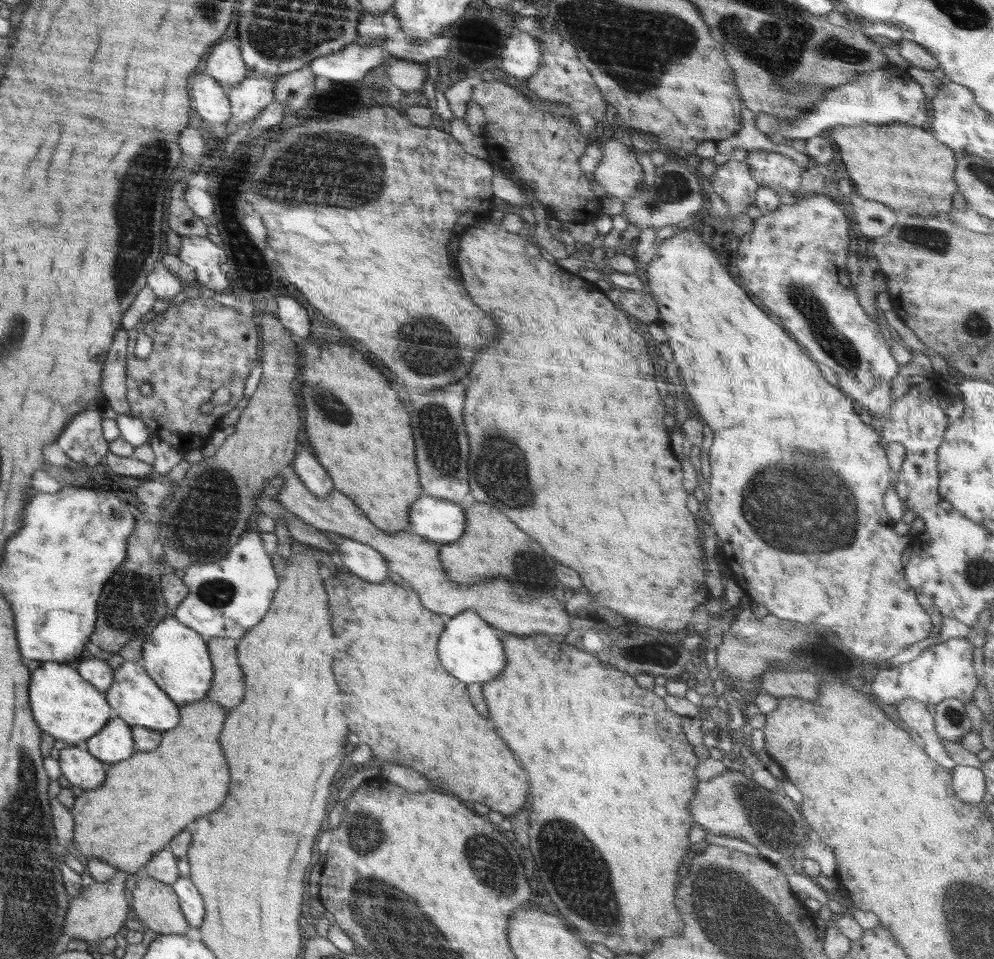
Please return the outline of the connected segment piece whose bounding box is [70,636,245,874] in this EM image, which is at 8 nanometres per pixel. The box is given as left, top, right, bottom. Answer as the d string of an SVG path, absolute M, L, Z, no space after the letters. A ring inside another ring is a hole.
M229 636L207 640L214 678L206 698L180 706L179 723L176 728L163 731L162 741L154 750L112 763L102 786L86 789L75 798L70 808L75 824L71 845L87 859L95 856L117 870L137 873L188 822L214 812L228 796L230 774L218 736L227 713L240 704L245 694L245 680L238 664L238 640ZM140 780L146 784L138 792ZM126 824L134 824L134 828Z

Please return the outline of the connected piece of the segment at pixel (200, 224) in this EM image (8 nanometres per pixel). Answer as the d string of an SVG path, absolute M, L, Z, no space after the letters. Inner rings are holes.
M188 180L176 182L170 188L170 196L168 196L168 204L166 204L166 213L168 215L168 228L184 236L208 236L206 232L206 224L196 213L190 210L190 207L183 200L183 194L188 188Z

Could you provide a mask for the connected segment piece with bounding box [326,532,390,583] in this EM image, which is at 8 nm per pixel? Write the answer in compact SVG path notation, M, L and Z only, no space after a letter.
M326 532L333 536L335 548L340 552L340 560L352 574L368 580L368 582L384 582L388 580L387 560L375 548L346 537L336 532Z

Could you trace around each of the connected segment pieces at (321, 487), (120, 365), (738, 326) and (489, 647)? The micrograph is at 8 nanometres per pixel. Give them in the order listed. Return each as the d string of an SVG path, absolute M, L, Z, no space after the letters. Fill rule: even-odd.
M299 445L292 466L298 479L302 481L304 487L312 495L318 498L326 498L334 490L332 480L312 452L313 450L310 448Z
M127 330L116 336L116 344L112 344L112 360L108 360L108 368L104 368L104 396L105 404L115 410L117 414L131 414L127 401Z
M677 232L672 237L658 240L647 258L649 266L646 270L646 276L649 294L660 308L662 330L668 336L668 344L672 348L672 354L674 354L678 368L682 370L684 380L690 380L684 384L686 384L686 390L690 392L690 398L696 404L696 410L700 412L700 418L714 432L714 444L710 450L710 468L712 468L710 492L712 492L712 496L708 502L708 512L710 512L710 516L714 516L712 518L714 532L724 542L722 552L728 558L726 564L736 574L740 574L740 576L734 576L734 580L736 580L742 595L751 601L764 604L770 614L782 620L791 620L800 624L822 624L830 628L843 644L852 650L854 656L866 658L868 662L870 660L878 660L878 662L886 660L884 664L887 664L891 658L912 646L914 642L928 638L932 628L930 615L918 603L918 593L911 588L905 579L905 567L902 565L902 552L904 552L904 548L910 546L914 536L911 534L896 536L894 534L896 522L891 520L884 510L884 504L882 504L882 496L891 484L891 472L885 453L885 444L883 444L881 433L877 427L866 425L860 419L860 414L857 414L853 407L856 401L846 396L839 387L830 385L824 379L818 369L818 363L810 358L804 348L799 345L797 339L794 339L789 333L786 334L784 326L774 324L756 304L750 302L750 298L744 294L744 290L732 280L728 270L720 264L714 250L700 240L698 232Z
M464 611L453 616L445 625L437 642L437 652L442 666L446 668L446 672L450 672L466 684L492 680L500 674L506 664L500 634L498 629L482 620L474 611Z

